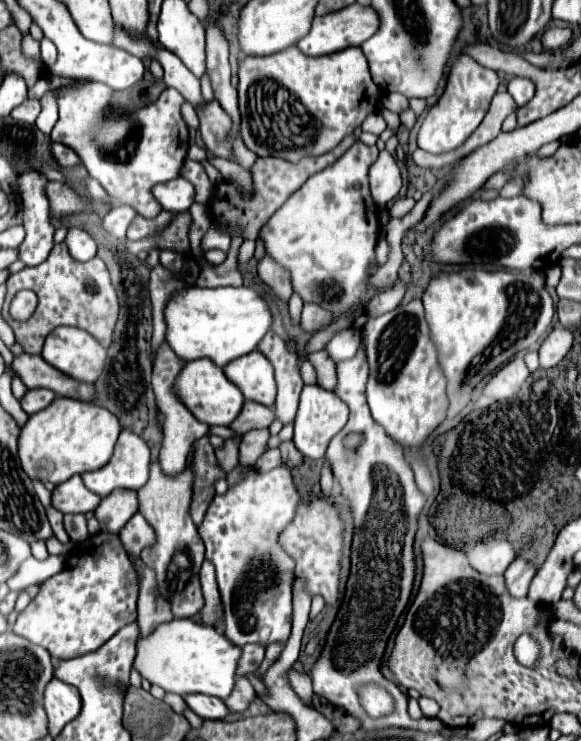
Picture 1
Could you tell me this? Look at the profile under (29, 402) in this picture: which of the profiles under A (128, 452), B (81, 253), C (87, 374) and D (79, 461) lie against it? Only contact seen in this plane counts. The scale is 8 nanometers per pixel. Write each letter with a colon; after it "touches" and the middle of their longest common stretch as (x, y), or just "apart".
A: apart
B: apart
C: apart
D: touches (44, 408)

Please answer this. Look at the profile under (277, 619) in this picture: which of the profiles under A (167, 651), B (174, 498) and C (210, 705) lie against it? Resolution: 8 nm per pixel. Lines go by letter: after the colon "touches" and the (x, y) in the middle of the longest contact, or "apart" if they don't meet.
A: touches (228, 638)
B: touches (201, 540)
C: apart

